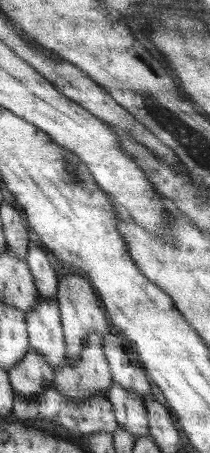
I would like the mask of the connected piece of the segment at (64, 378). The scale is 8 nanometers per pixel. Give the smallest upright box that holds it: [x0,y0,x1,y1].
[54,335,112,402]

